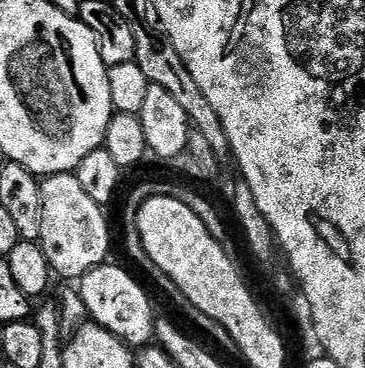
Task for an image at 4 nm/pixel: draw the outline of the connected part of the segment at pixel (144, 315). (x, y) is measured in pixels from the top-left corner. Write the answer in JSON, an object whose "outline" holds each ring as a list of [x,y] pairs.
{"outline":[[[108,266],[95,267],[79,280],[78,290],[88,310],[87,318],[99,327],[114,333],[114,337],[118,337],[129,347],[143,349],[153,342],[158,320],[156,315],[152,316],[152,303],[148,300],[149,292],[145,284],[131,270],[128,272],[124,267]]]}

